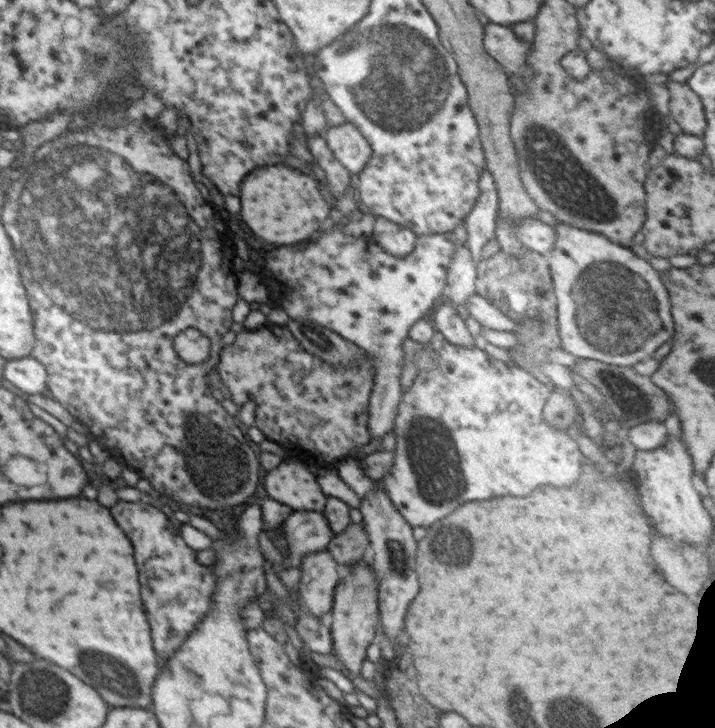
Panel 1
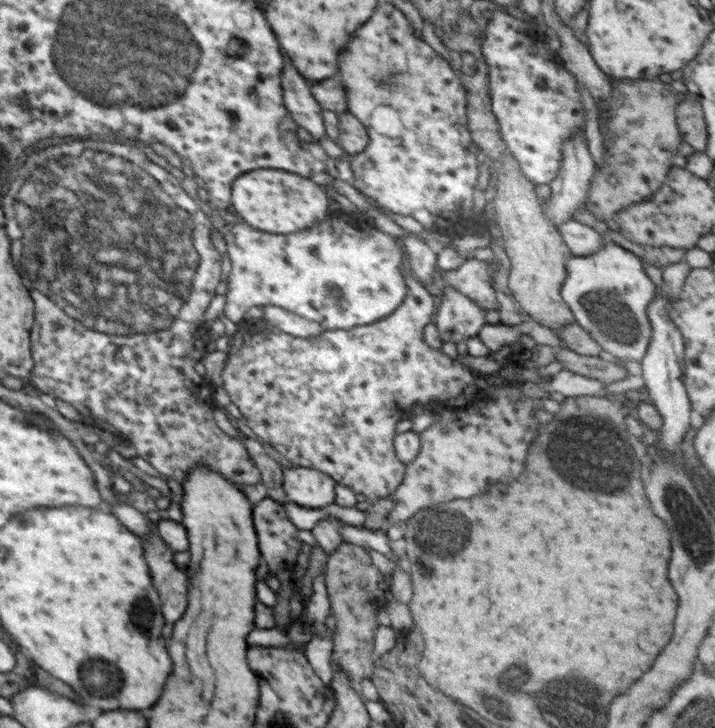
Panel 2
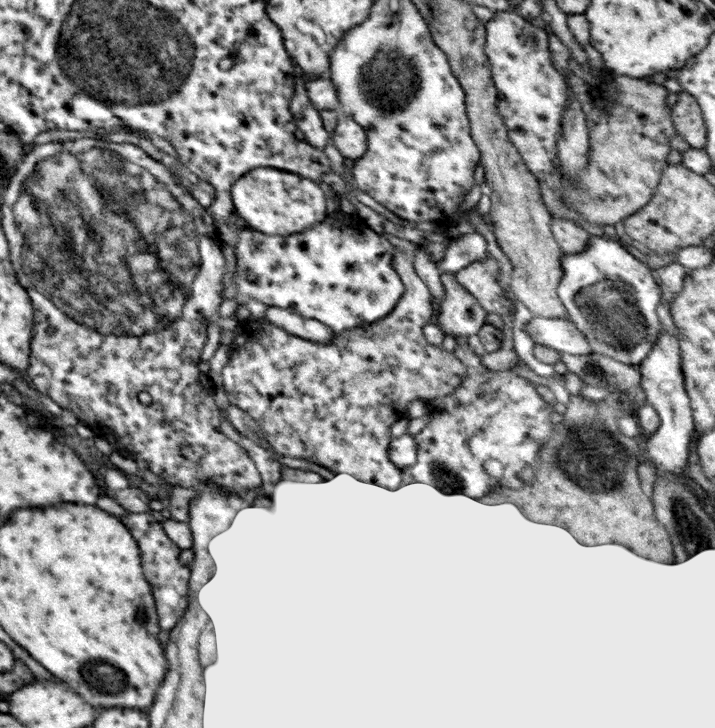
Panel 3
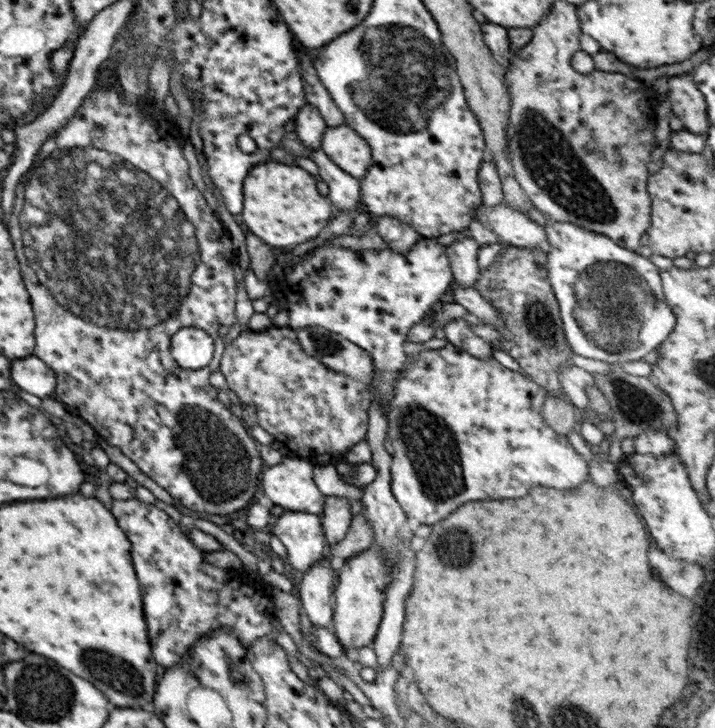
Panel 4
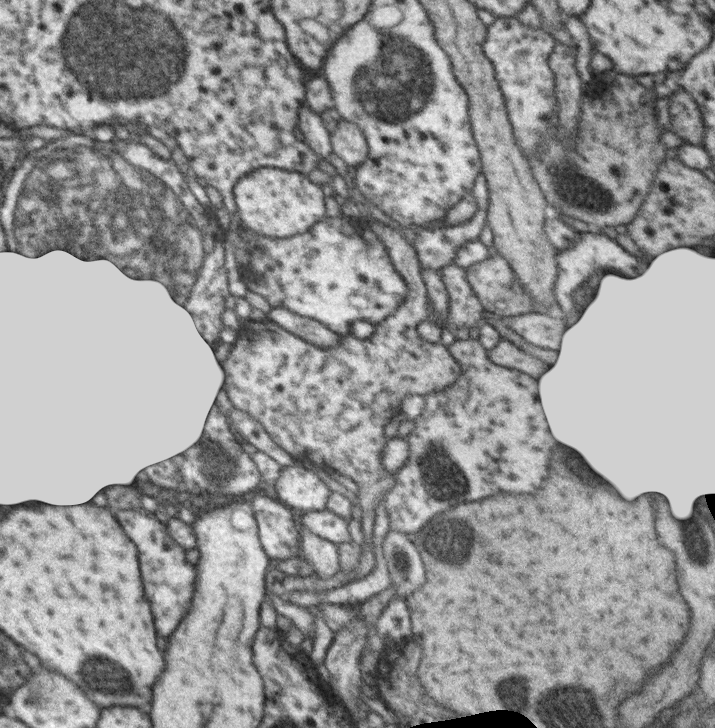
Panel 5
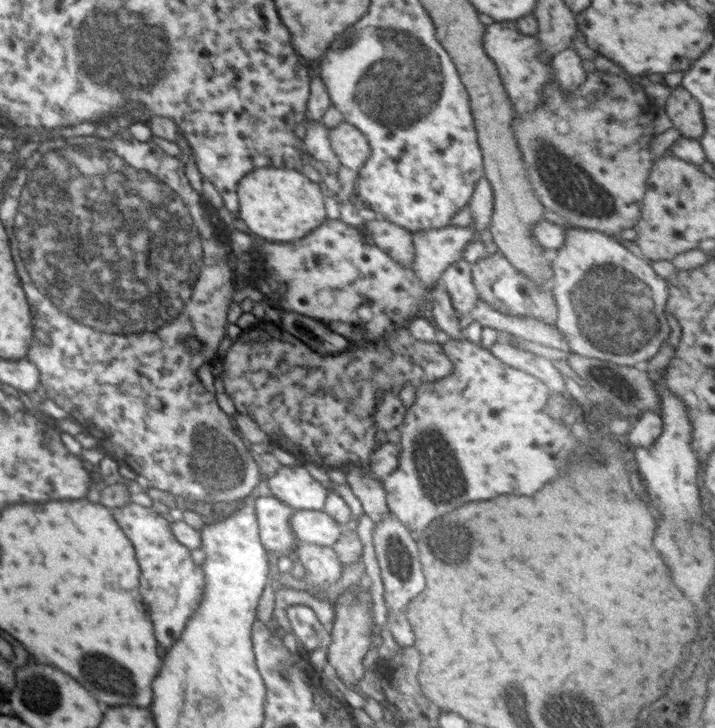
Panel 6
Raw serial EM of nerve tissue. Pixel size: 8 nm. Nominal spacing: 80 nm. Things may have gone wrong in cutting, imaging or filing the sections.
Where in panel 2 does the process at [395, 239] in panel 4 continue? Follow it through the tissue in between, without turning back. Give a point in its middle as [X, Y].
[331, 403]

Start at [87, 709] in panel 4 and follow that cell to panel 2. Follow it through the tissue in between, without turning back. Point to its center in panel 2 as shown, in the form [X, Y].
[44, 713]

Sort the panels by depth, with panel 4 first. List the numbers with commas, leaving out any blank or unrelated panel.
4, 1, 6, 5, 3, 2

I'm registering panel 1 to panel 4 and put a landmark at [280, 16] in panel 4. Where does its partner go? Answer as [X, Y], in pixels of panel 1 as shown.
[280, 16]

